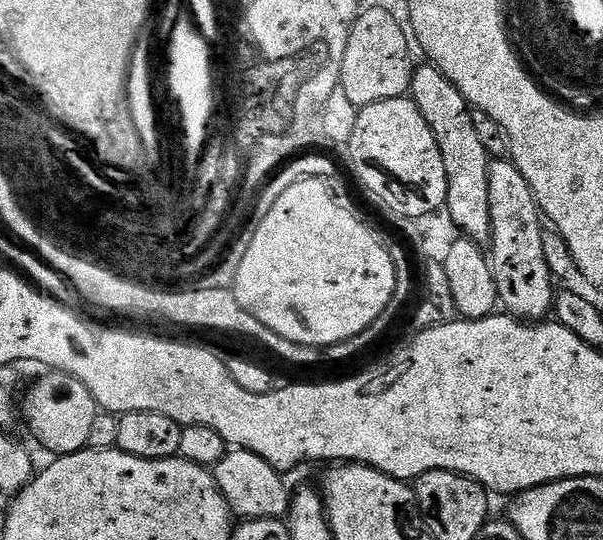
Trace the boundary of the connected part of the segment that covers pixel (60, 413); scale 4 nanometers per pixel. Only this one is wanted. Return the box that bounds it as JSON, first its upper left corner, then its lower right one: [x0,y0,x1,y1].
[21,370,97,458]

